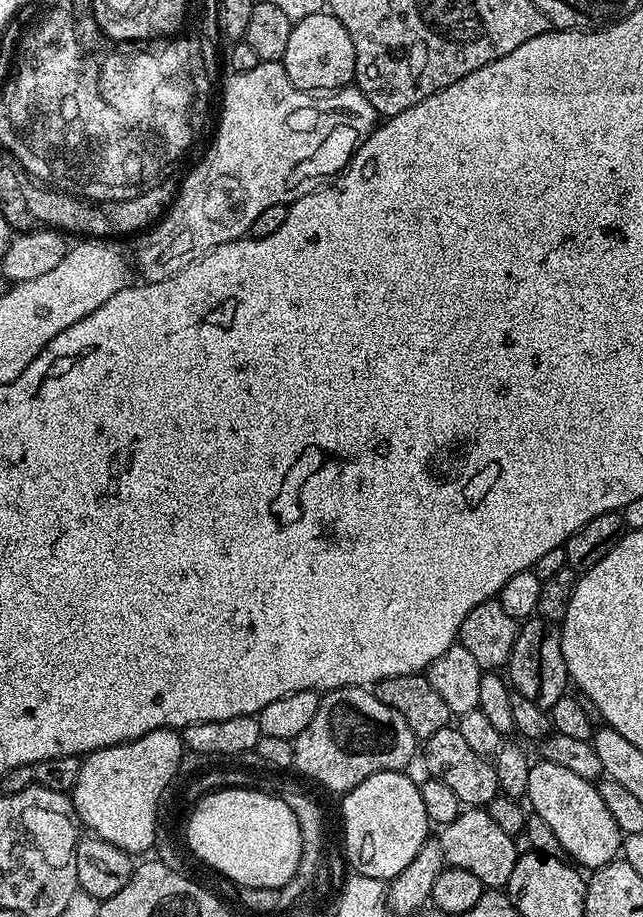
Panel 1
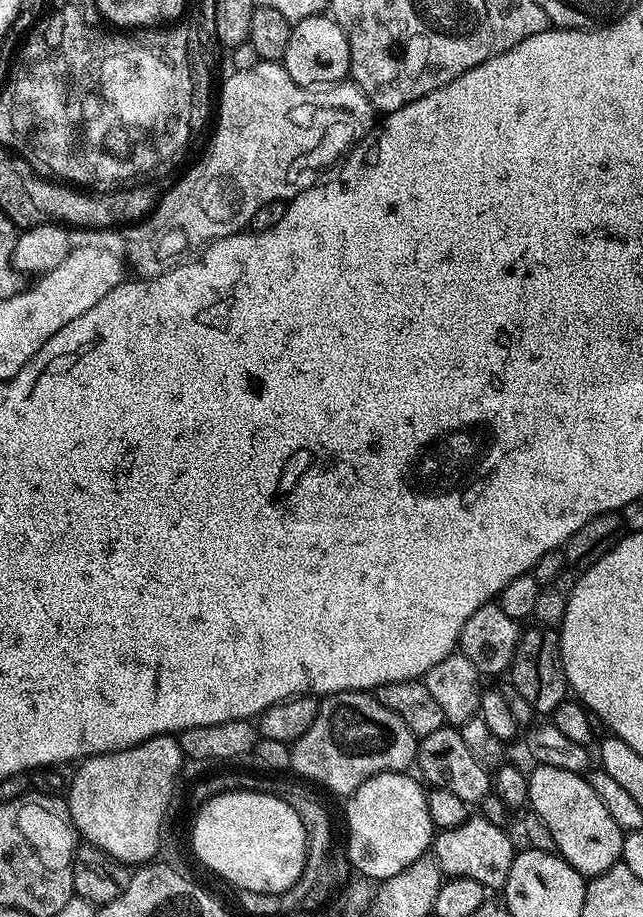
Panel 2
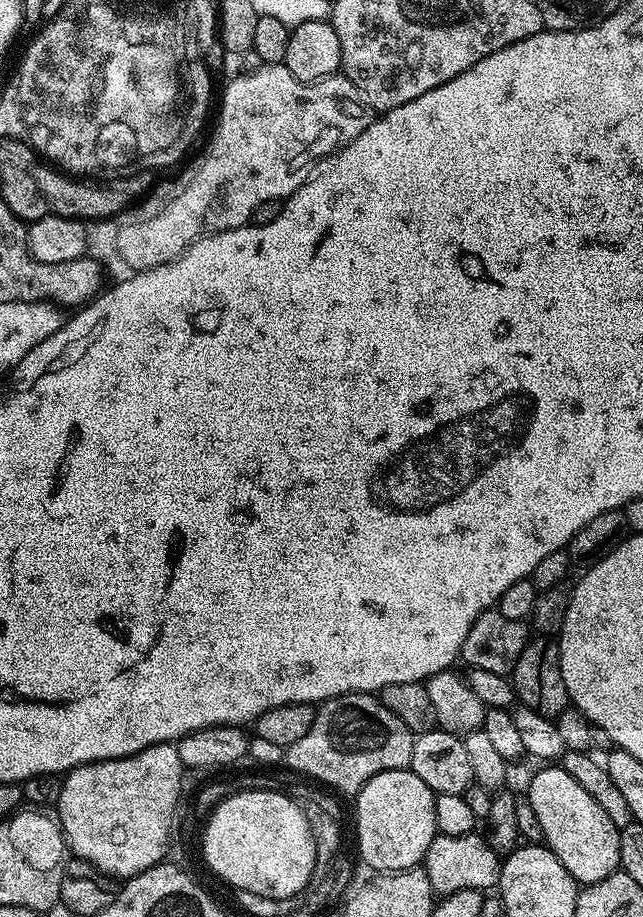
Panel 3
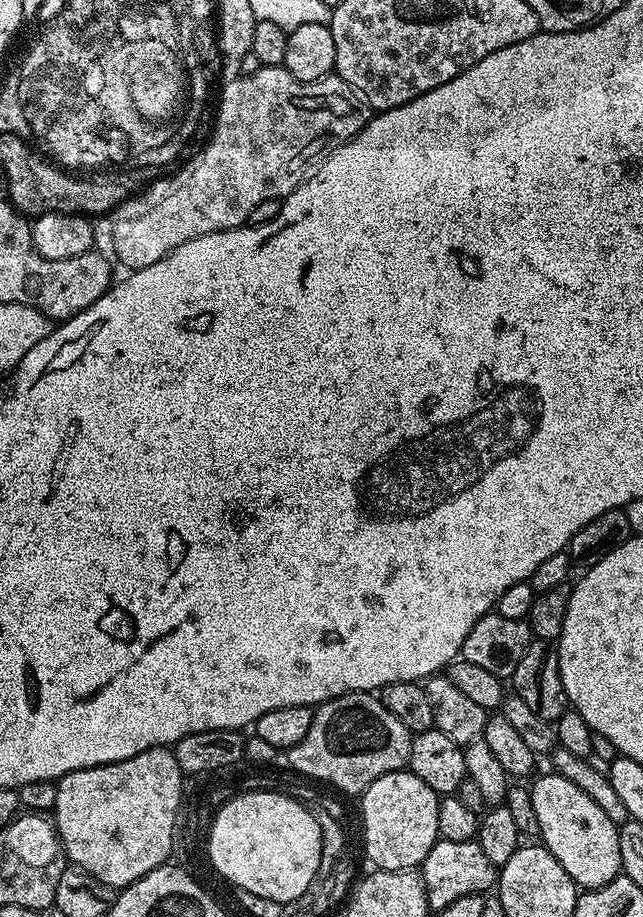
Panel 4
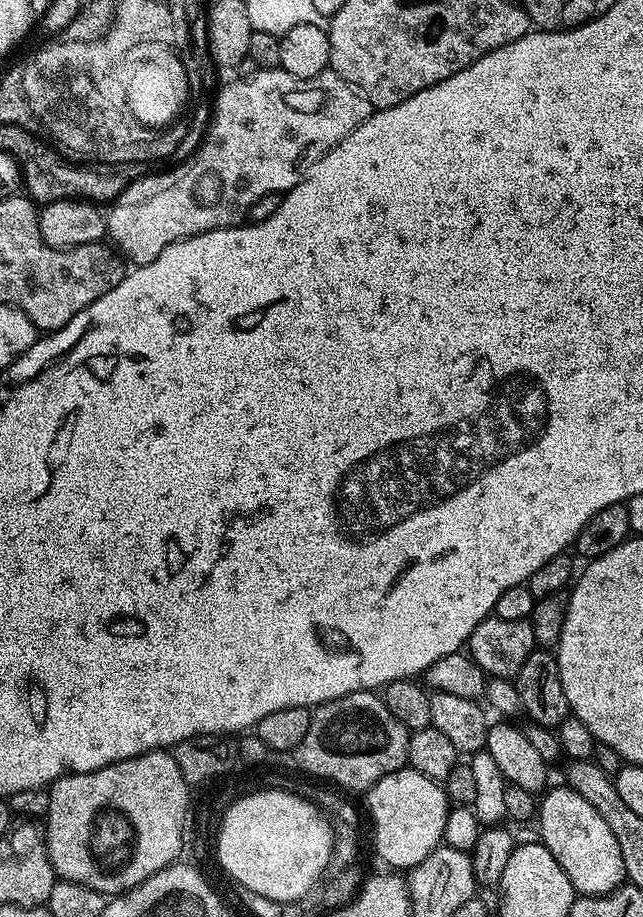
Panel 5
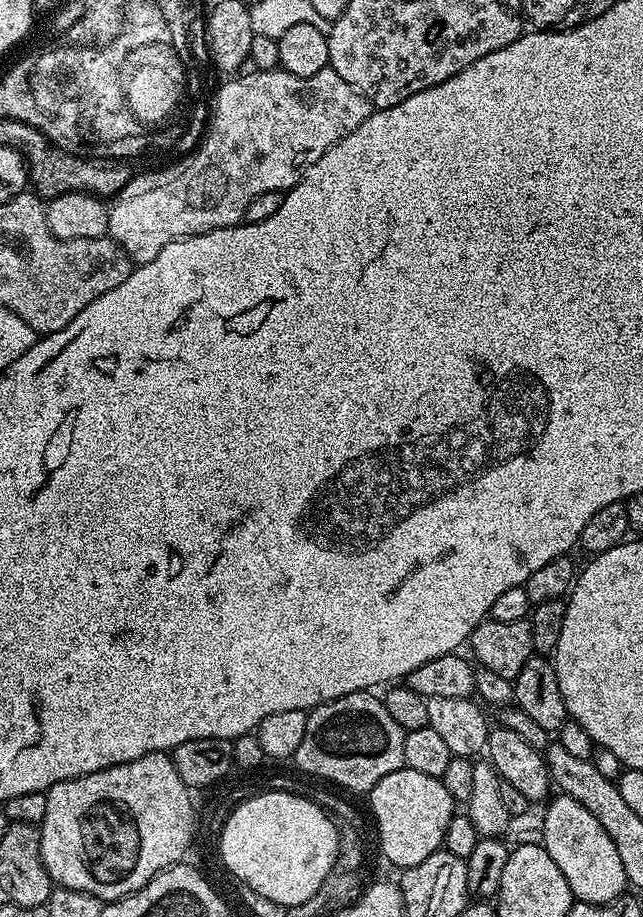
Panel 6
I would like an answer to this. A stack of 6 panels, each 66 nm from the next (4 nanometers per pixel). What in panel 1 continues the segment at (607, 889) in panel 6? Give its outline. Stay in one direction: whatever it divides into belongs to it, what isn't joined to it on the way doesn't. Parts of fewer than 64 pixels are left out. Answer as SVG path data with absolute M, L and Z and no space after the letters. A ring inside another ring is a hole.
M540 760L532 764L526 800L532 803L531 811L535 815L546 818L550 830L554 830L564 847L564 856L575 861L581 869L601 868L621 855L620 827L610 810L606 810L606 802L602 802L602 794L593 781L578 778L578 774L566 770L566 766L554 766L554 762Z

